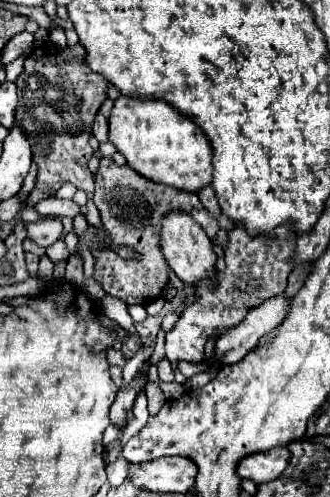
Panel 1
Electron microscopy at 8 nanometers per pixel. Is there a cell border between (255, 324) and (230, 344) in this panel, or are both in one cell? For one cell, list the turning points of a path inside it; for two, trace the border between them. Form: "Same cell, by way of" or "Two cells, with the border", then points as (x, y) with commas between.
Same cell, by way of (243, 334)

